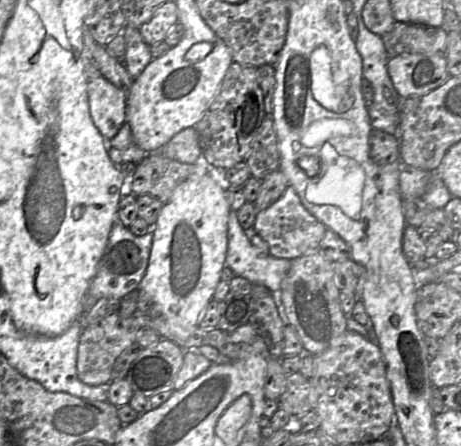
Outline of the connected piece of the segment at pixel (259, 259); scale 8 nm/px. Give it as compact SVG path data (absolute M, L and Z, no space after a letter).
M230 210L228 220L228 247L225 259L236 276L252 284L263 285L278 294L291 267L291 260L262 254L250 241L237 217L236 210Z

